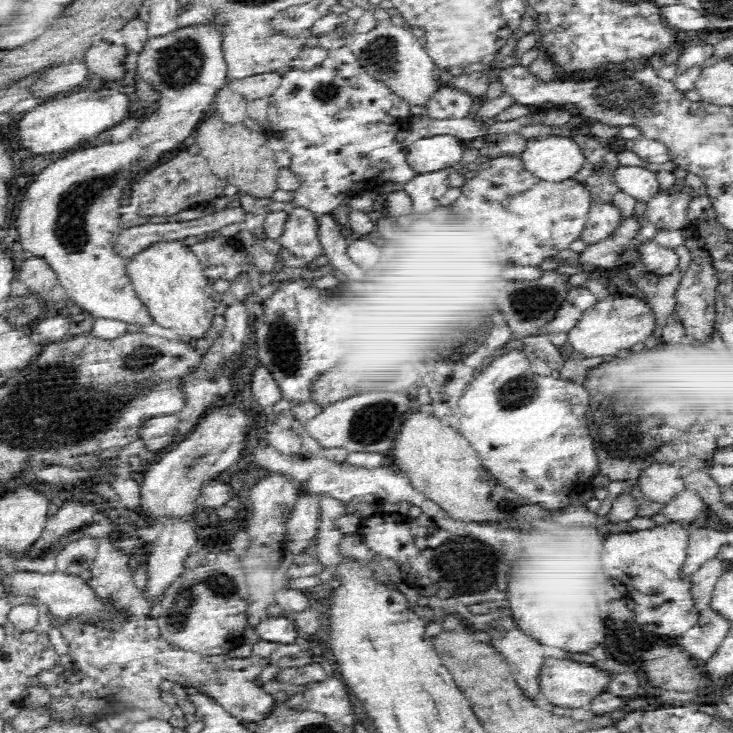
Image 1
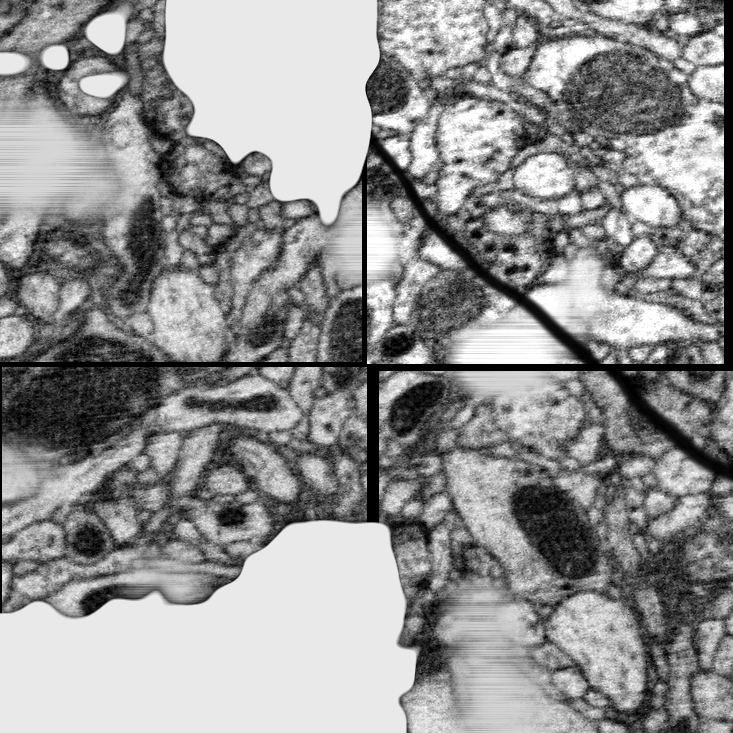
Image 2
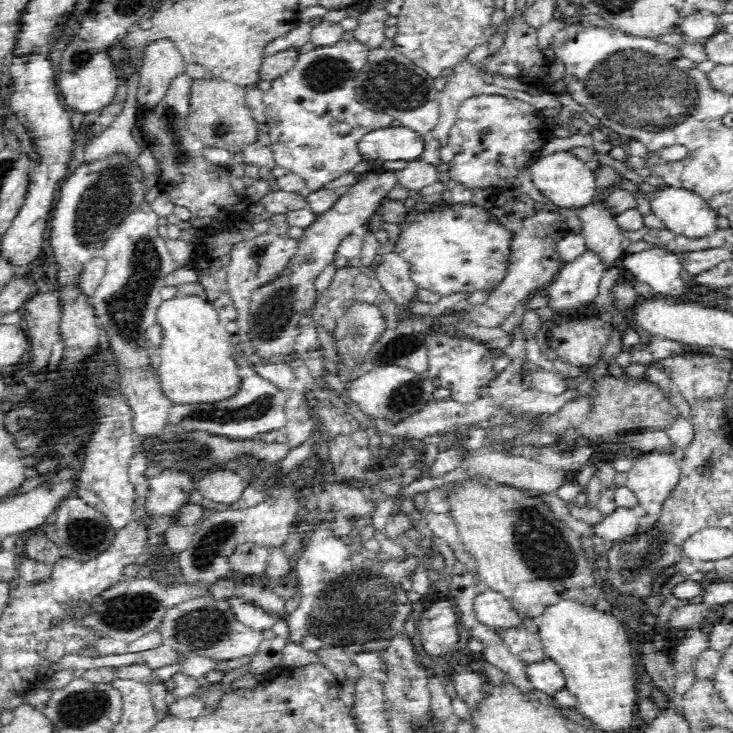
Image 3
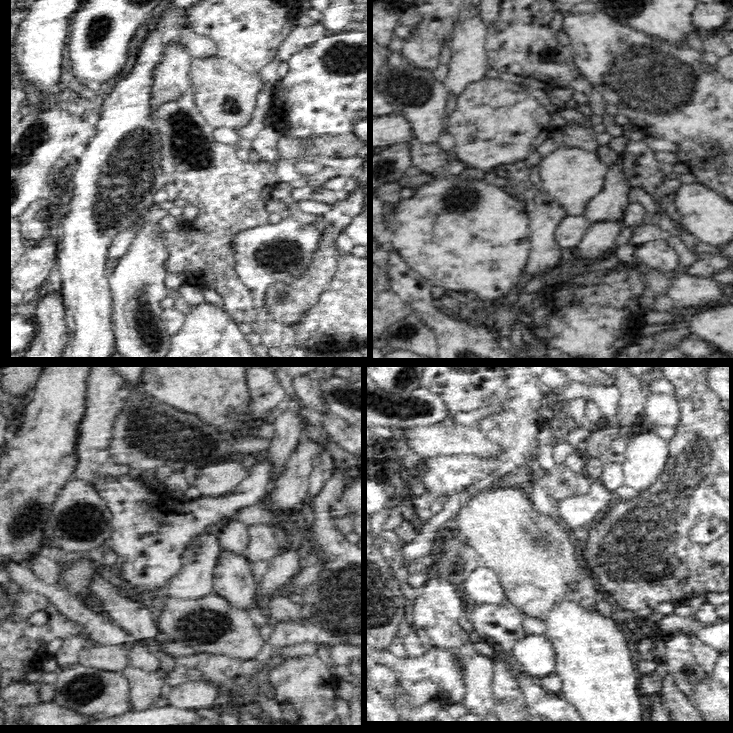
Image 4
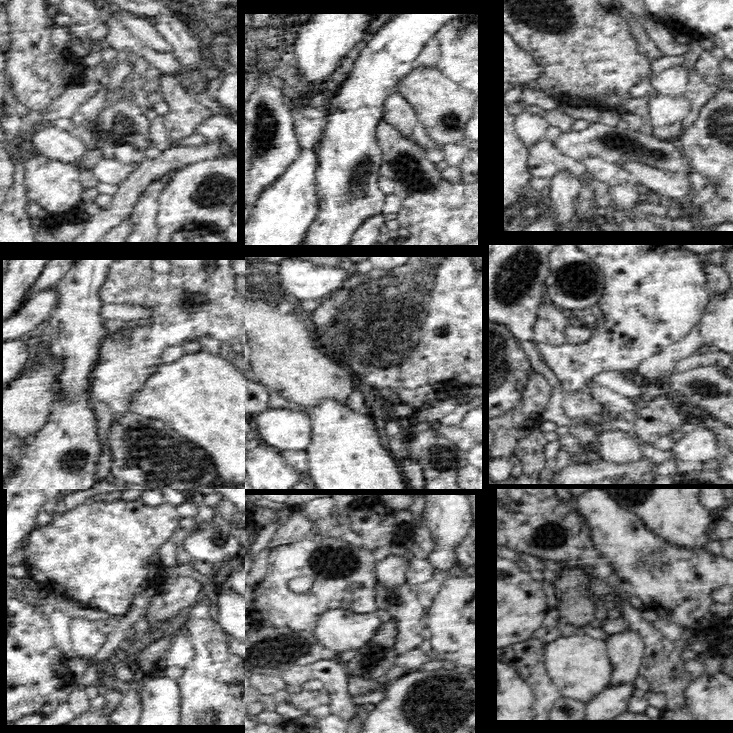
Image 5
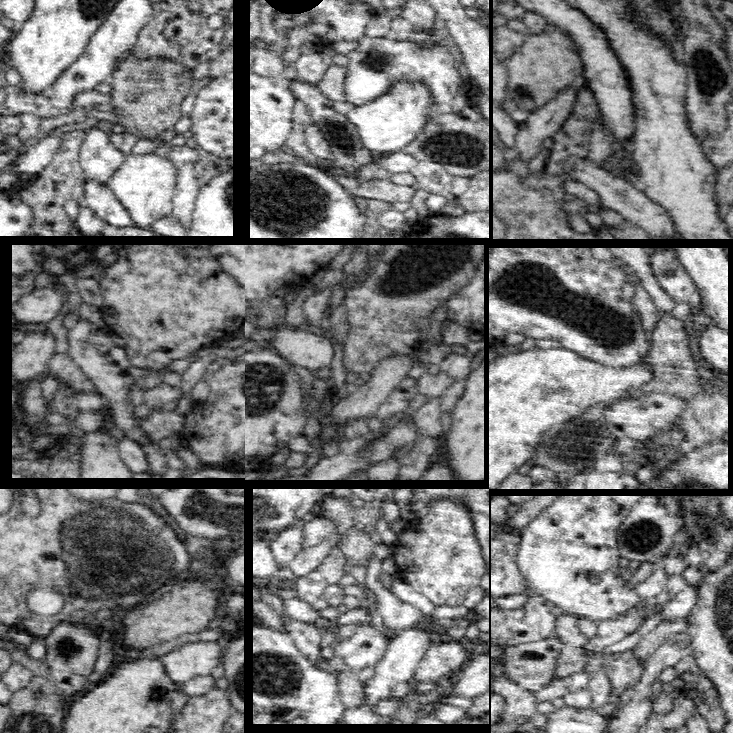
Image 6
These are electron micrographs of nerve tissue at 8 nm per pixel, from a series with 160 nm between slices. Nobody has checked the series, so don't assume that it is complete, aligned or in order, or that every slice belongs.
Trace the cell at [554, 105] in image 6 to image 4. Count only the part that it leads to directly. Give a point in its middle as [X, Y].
[171, 80]

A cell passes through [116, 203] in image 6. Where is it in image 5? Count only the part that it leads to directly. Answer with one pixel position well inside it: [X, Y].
[612, 703]

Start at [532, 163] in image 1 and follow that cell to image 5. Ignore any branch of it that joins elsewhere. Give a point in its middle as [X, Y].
[580, 666]

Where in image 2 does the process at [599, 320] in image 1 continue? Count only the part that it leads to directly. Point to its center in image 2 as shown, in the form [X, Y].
[608, 317]

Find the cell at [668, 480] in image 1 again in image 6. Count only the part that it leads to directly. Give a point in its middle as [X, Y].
[101, 469]

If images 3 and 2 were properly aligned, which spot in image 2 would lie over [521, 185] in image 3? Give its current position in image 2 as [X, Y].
[504, 191]

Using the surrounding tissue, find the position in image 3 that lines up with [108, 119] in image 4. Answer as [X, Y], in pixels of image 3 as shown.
[97, 129]

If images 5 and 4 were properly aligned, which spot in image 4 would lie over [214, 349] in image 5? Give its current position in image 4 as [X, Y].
[222, 324]

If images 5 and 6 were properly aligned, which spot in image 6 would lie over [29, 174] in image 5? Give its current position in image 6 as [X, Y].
[460, 656]

